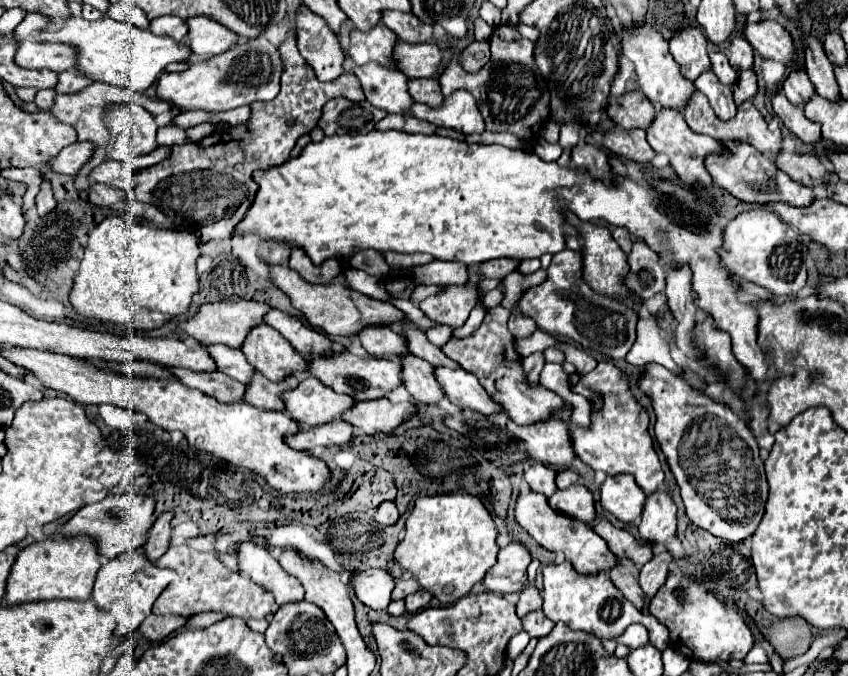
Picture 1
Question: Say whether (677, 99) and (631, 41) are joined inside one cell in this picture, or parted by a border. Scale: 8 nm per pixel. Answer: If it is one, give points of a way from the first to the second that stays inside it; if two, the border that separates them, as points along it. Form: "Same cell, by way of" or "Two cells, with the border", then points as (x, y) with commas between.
Same cell, by way of (655, 57)

